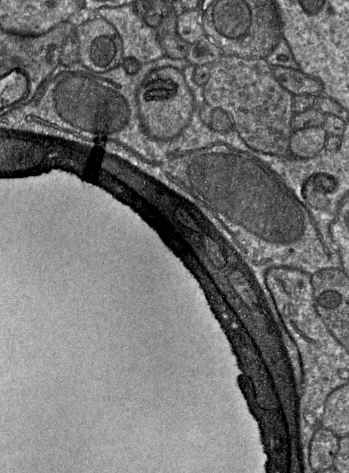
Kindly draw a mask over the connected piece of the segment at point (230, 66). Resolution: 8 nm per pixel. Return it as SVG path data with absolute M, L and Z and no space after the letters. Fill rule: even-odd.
M222 55L211 66L210 76L203 85L205 102L214 109L225 111L233 122L233 128L252 149L292 157L290 137L293 94L284 89L273 74L273 67L265 58L243 58Z

